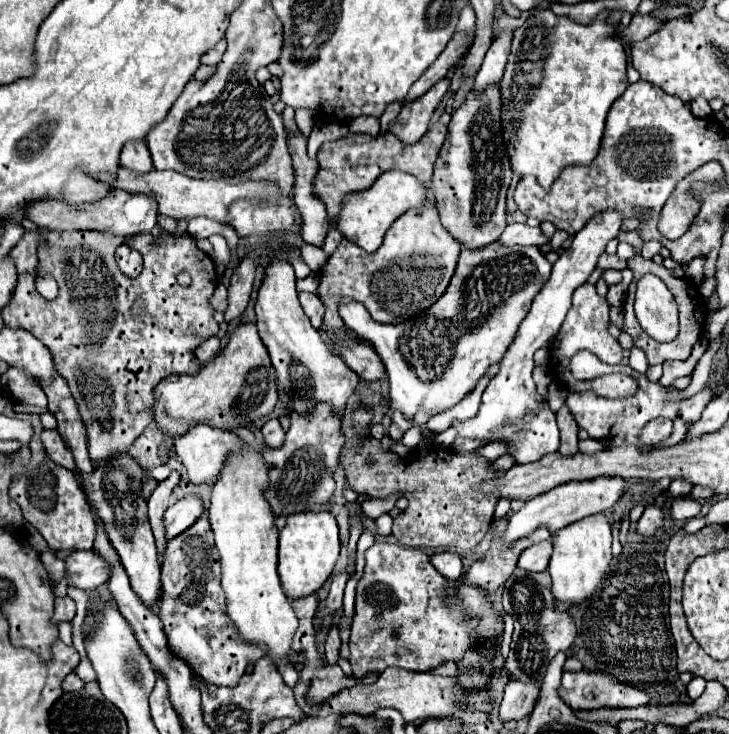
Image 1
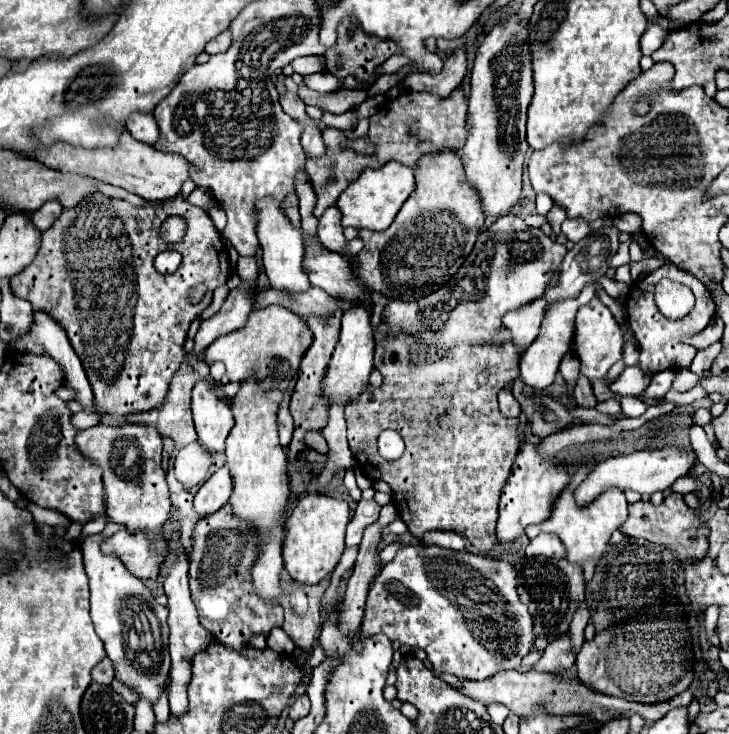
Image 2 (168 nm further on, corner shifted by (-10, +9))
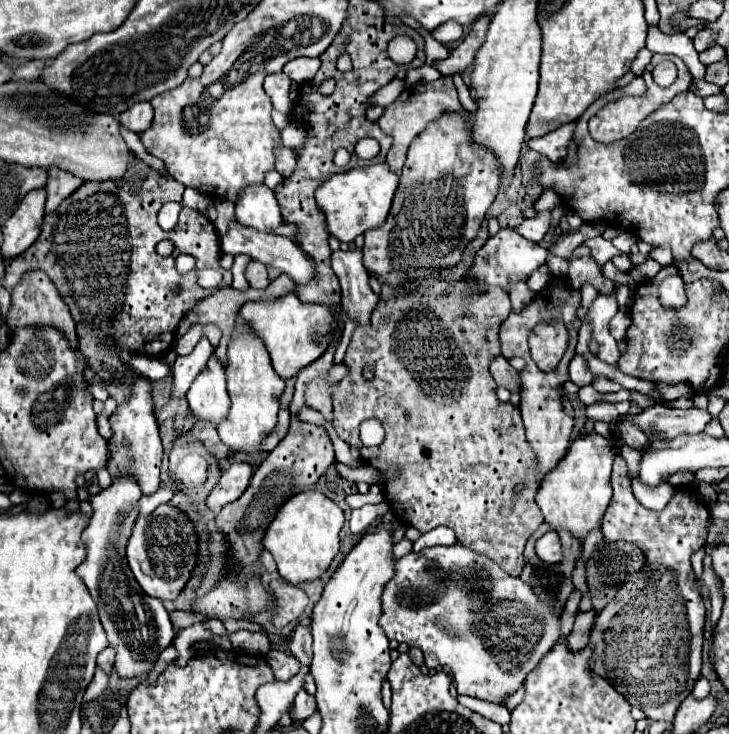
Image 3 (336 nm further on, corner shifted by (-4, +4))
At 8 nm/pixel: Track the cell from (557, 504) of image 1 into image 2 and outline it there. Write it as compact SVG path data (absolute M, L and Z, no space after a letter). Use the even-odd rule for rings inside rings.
M664 447L664 449L644 449L644 451L632 451L622 457L612 457L596 463L586 479L574 489L574 499L578 507L590 505L596 497L600 497L606 489L620 489L626 493L628 489L640 493L640 495L652 495L654 491L668 489L678 477L686 475L688 469L696 463L694 451L678 449L678 447Z

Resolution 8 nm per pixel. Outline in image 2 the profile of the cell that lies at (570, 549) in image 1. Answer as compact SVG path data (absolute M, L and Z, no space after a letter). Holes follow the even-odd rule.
M582 465L580 469L576 469L576 473L572 475L566 491L562 491L560 499L556 499L556 505L554 505L554 511L552 511L550 519L546 519L546 522L542 522L536 526L528 526L526 528L526 535L530 540L537 537L541 532L558 535L560 541L566 547L566 559L570 563L574 563L574 565L580 565L580 567L584 567L584 563L588 563L588 561L600 561L608 553L608 549L612 547L612 543L610 543L612 533L616 529L620 529L622 523L624 523L624 519L628 517L628 503L626 503L622 491L618 491L618 489L604 491L596 501L592 501L584 509L580 509L574 503L570 487L576 487L578 483L582 483L584 477L588 475L588 471L590 471L588 465Z

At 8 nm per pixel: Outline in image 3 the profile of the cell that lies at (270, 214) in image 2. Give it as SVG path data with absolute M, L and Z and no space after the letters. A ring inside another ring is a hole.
M250 184L250 188L238 196L236 220L260 232L270 232L272 228L284 224L276 196L266 184Z

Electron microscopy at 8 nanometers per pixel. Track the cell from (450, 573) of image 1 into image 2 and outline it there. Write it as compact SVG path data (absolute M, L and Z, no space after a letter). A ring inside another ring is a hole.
M432 531L432 533L424 535L422 541L426 545L438 545L438 547L444 547L444 549L454 549L454 551L466 549L466 541L454 531Z

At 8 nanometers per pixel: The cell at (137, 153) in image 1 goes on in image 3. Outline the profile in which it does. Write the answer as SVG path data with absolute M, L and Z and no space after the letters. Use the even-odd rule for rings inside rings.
M142 102L142 104L134 104L130 106L126 112L120 114L120 124L124 124L128 130L142 134L150 124L152 124L152 104L150 102Z

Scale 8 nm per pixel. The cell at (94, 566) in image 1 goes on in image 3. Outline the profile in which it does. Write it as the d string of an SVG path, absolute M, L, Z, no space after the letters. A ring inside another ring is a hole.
M160 504L152 514L136 520L128 542L128 564L134 578L148 596L176 600L198 562L198 536L190 518L172 504Z

